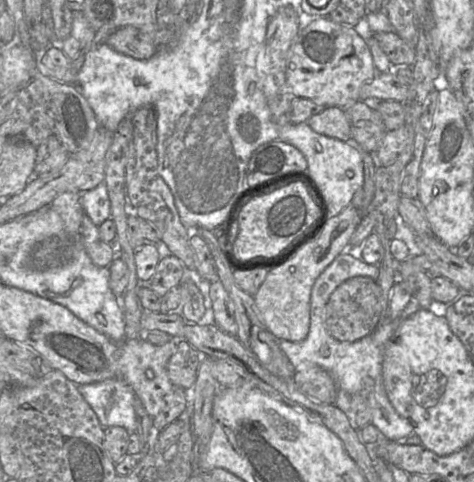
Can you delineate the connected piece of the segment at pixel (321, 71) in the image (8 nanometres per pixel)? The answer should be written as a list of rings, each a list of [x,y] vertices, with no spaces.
[[[327,16],[311,20],[292,43],[287,60],[288,91],[328,107],[345,108],[360,99],[362,86],[378,72],[366,40],[354,27],[339,24]]]

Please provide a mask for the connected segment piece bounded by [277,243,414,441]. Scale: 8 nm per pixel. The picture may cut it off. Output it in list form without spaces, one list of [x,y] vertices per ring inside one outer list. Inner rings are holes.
[[[349,243],[313,284],[307,337],[300,342],[277,339],[277,343],[296,370],[318,366],[332,375],[337,386],[335,405],[341,411],[352,417],[358,411],[368,409],[371,413],[371,424],[381,432],[382,439],[398,441],[414,434],[414,428],[407,419],[396,412],[388,399],[383,383],[383,360],[387,342],[402,320],[400,317],[391,319],[385,316],[372,333],[354,342],[335,339],[325,326],[325,306],[338,286],[356,276],[367,276],[376,280],[378,274],[379,265],[364,262],[360,256],[360,247],[351,248]]]

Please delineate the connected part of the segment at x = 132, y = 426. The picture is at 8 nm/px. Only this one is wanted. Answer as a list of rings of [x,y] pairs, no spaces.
[[[106,379],[78,385],[78,391],[104,428],[119,426],[130,434],[136,431],[135,393],[124,381]]]

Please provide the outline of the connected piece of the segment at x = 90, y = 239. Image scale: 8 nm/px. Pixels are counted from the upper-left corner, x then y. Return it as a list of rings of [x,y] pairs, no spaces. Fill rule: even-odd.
[[[84,214],[80,230],[85,250],[92,262],[102,268],[108,268],[117,255],[115,244],[101,240],[98,226]]]

